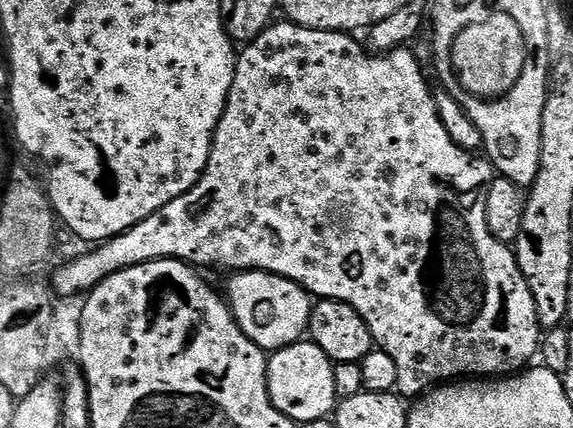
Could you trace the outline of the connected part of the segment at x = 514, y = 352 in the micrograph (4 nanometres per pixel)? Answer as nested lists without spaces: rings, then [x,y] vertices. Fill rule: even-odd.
[[[287,20],[277,22],[268,26],[265,30],[254,39],[253,42],[247,43],[239,51],[236,60],[236,71],[234,72],[234,80],[230,88],[230,96],[226,108],[220,117],[220,123],[216,129],[216,135],[212,141],[212,151],[208,157],[208,163],[204,169],[203,176],[192,185],[182,196],[178,196],[178,200],[170,200],[170,204],[166,204],[166,208],[158,208],[158,212],[154,212],[154,216],[146,216],[146,220],[142,220],[138,224],[134,224],[134,228],[130,228],[126,232],[122,232],[118,236],[108,239],[106,242],[99,243],[89,254],[84,254],[81,258],[76,258],[73,262],[68,262],[53,278],[50,278],[51,285],[54,287],[55,293],[60,294],[64,298],[72,298],[75,294],[79,296],[87,295],[89,290],[94,289],[102,280],[106,280],[106,276],[114,276],[114,272],[125,270],[131,266],[138,264],[146,264],[154,260],[162,260],[163,258],[177,258],[179,262],[189,263],[197,268],[205,268],[204,266],[221,266],[227,272],[239,272],[242,270],[261,270],[267,274],[277,274],[286,280],[294,280],[312,295],[313,299],[323,300],[338,300],[342,304],[350,304],[350,308],[354,308],[354,312],[361,314],[366,320],[366,324],[372,333],[373,343],[379,349],[386,352],[386,356],[390,356],[390,360],[394,360],[394,365],[398,367],[398,380],[396,381],[395,393],[399,394],[405,400],[416,400],[428,393],[429,390],[441,385],[451,384],[457,380],[495,380],[501,376],[511,376],[517,372],[523,371],[537,357],[542,339],[542,327],[538,316],[536,315],[536,305],[534,304],[534,296],[530,292],[530,288],[526,284],[526,280],[522,276],[522,272],[518,268],[518,260],[516,259],[516,251],[507,242],[499,242],[494,240],[494,236],[490,232],[490,228],[486,224],[486,192],[490,188],[493,178],[497,177],[496,167],[488,161],[487,157],[481,156],[476,152],[469,152],[458,148],[458,144],[454,144],[454,140],[450,140],[450,132],[446,132],[446,128],[442,128],[442,120],[440,113],[436,107],[436,94],[434,90],[428,87],[428,82],[424,79],[424,70],[420,67],[420,62],[411,54],[408,48],[391,50],[388,53],[373,52],[365,43],[360,43],[359,37],[353,36],[351,33],[343,30],[315,30],[314,28],[306,28],[298,26],[295,22]]]

